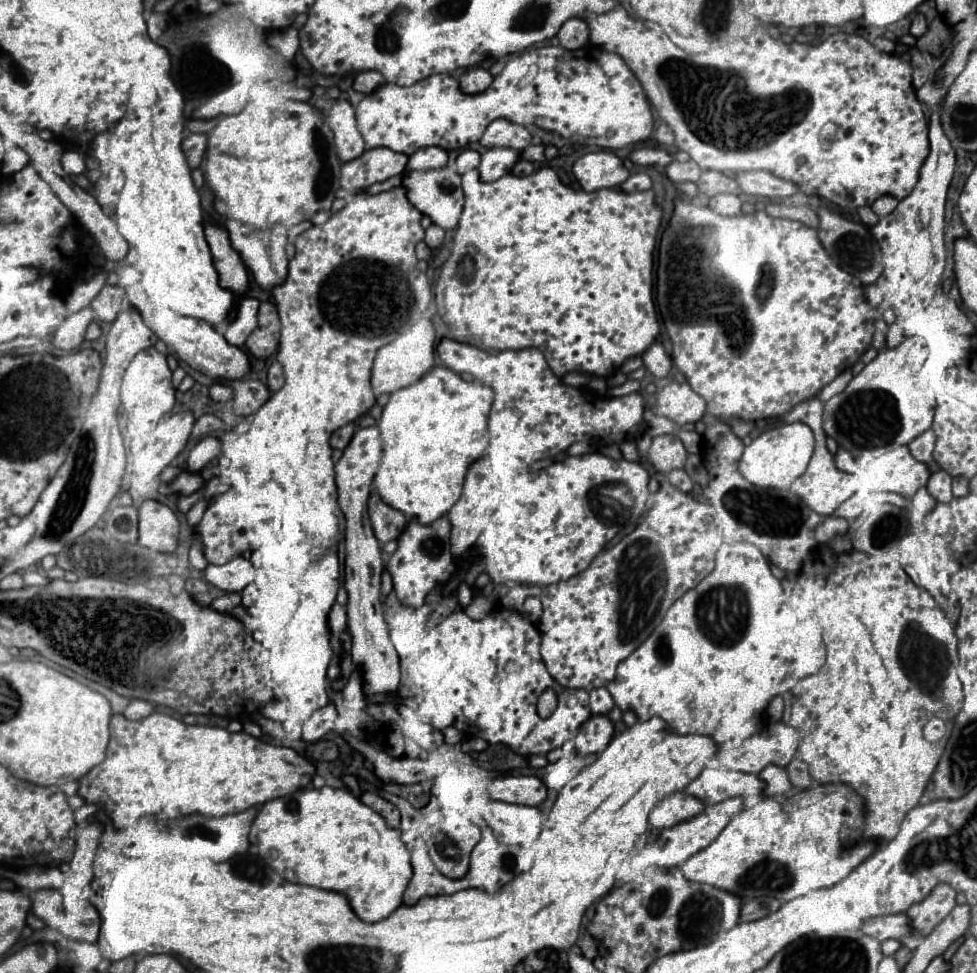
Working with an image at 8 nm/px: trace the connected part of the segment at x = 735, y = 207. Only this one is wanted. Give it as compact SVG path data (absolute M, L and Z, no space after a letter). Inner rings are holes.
M719 193L709 197L709 207L719 215L739 215L741 213L741 197L733 193Z

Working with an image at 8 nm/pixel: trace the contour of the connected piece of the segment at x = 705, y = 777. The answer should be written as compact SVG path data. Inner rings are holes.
M705 767L701 775L685 787L685 791L701 801L707 799L707 805L715 805L729 797L747 799L751 795L761 795L763 787L765 783L757 775Z

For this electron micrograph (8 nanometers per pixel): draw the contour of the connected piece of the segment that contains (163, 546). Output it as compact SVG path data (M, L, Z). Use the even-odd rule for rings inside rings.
M155 499L143 501L139 507L139 545L159 553L173 553L177 539L179 519L173 509Z

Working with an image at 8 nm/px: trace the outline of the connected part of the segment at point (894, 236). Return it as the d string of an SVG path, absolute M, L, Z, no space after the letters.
M939 111L931 113L929 143L929 155L921 167L919 183L911 195L899 201L893 213L881 217L871 227L871 233L883 253L885 299L891 303L899 319L909 317L911 313L919 311L927 299L933 299L945 267L945 199L955 171L955 151L941 129Z

